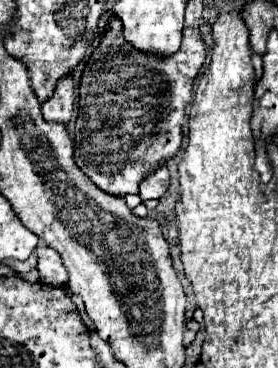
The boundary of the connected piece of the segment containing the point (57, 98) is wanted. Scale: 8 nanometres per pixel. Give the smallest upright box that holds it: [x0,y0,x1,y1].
[42,74,74,124]

